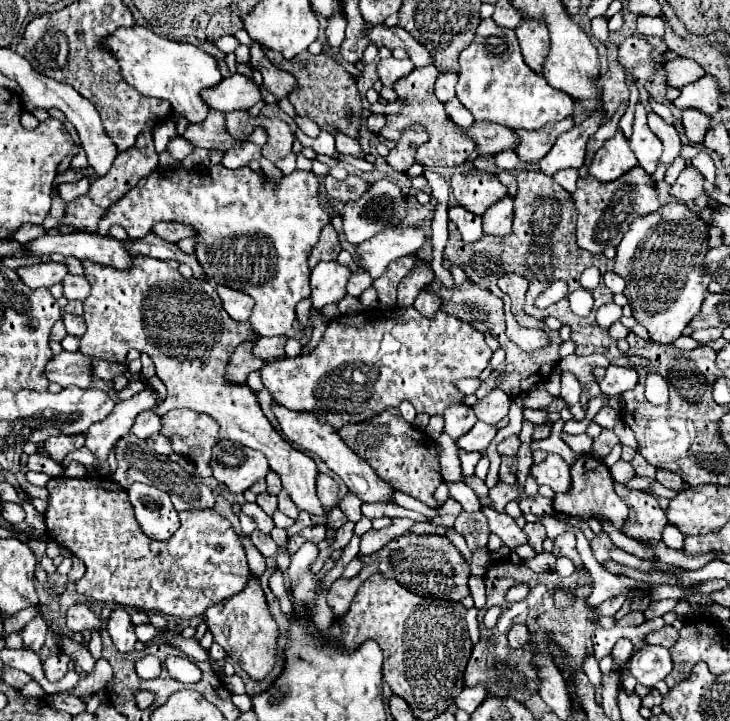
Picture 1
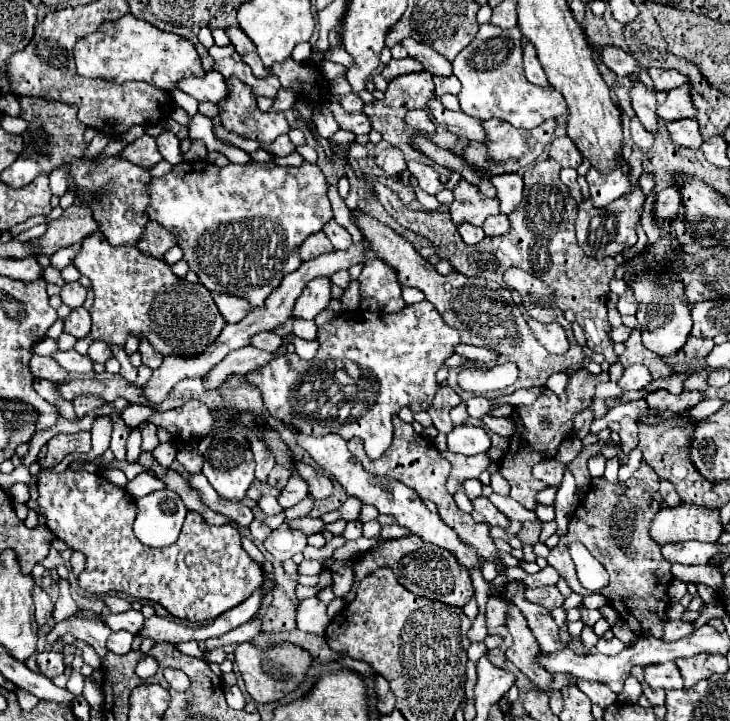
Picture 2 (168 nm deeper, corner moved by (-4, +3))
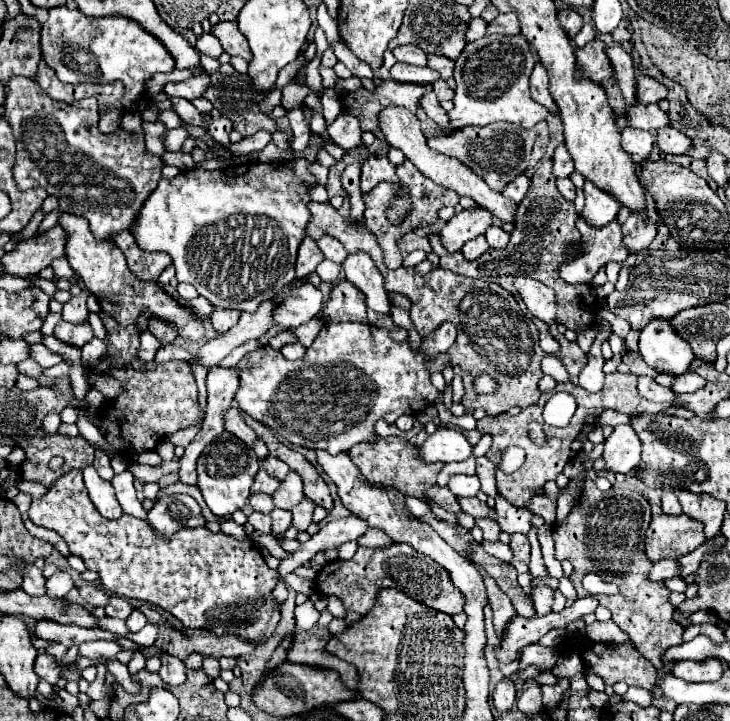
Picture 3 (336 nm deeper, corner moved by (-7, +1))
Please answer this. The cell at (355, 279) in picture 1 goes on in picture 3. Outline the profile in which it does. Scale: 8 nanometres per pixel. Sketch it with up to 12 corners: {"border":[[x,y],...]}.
{"border":[[323,260],[317,274],[323,282],[337,282],[339,264]]}

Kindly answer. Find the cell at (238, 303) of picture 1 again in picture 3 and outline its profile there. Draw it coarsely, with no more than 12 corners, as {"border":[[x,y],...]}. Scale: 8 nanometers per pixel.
{"border":[[215,308],[211,322],[219,334],[237,324],[241,312]]}

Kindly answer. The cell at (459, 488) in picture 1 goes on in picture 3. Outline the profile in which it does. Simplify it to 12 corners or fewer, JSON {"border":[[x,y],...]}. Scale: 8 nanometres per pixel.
{"border":[[455,474],[447,488],[455,496],[477,496],[477,476]]}

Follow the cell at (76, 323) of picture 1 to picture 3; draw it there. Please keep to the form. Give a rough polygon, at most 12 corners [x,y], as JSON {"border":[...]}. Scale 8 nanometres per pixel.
{"border":[[59,322],[53,336],[83,348],[95,334],[89,322]]}

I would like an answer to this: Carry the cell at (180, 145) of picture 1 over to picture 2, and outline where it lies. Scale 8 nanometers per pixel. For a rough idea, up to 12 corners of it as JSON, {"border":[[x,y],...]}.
{"border":[[172,132],[156,138],[162,158],[180,164],[184,154]]}

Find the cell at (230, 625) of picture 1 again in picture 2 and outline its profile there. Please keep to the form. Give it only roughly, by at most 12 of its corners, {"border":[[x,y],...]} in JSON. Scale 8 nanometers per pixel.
{"border":[[292,642],[236,646],[254,702],[274,702],[302,682],[312,660]]}

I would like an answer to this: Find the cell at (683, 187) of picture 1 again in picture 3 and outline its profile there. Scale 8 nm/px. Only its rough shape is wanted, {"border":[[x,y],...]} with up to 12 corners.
{"border":[[631,214],[623,224],[629,254],[647,250],[657,234],[657,222]]}

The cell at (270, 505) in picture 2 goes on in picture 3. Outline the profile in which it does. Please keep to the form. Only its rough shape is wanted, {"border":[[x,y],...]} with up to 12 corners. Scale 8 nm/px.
{"border":[[251,494],[249,504],[253,510],[271,512],[271,496]]}

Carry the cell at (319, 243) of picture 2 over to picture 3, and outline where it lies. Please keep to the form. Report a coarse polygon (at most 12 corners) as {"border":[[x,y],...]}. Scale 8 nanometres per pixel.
{"border":[[305,238],[299,244],[295,264],[297,278],[313,274],[323,254],[315,240]]}

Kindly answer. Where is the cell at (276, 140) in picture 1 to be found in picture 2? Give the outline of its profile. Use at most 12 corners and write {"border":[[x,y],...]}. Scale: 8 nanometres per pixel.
{"border":[[228,78],[218,104],[222,126],[272,144],[288,134],[282,112],[262,112],[252,88]]}

